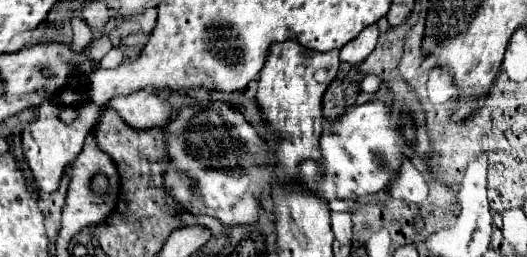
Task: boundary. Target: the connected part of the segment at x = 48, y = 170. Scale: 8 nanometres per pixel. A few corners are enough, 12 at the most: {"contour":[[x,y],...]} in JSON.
{"contour":[[54,100],[22,132],[40,190],[58,190],[100,108],[86,102],[72,124]]}

